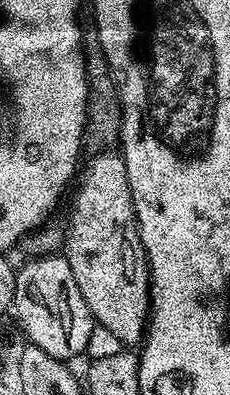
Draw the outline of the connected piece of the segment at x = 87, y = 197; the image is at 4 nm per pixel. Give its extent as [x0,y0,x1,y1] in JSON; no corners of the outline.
[65,154,151,345]

